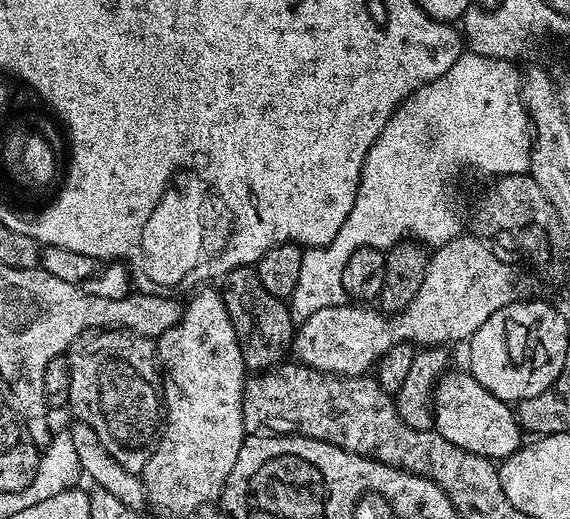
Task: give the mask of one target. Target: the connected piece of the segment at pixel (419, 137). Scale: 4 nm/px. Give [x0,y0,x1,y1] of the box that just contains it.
[288,53,531,321]

